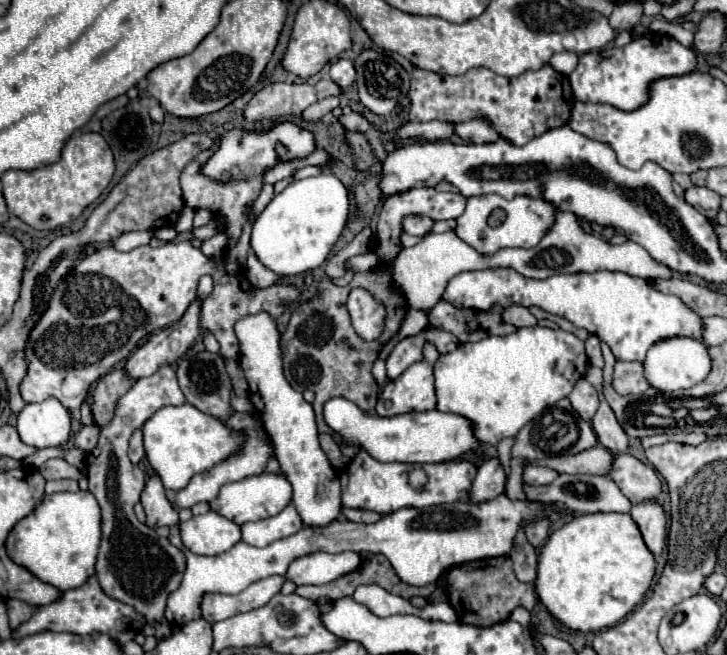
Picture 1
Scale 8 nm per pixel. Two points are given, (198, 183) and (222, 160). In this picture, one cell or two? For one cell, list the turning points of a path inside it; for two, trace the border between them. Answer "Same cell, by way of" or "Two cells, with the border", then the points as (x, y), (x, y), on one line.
Two cells, with the border (221, 137), (218, 151), (202, 168), (202, 172), (206, 176), (214, 180), (229, 182), (231, 179), (239, 180), (264, 173)

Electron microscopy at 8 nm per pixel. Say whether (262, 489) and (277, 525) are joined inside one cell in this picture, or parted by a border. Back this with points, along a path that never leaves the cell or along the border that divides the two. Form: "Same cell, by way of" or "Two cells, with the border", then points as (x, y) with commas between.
Two cells, with the border (241, 527), (246, 522), (265, 520), (266, 518), (277, 516), (291, 505)

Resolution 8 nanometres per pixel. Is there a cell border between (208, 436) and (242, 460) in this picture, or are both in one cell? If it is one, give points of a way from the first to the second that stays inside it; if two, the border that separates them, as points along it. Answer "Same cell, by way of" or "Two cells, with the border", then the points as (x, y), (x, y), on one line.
Two cells, with the border (172, 493), (186, 487), (187, 483), (196, 474), (209, 470), (212, 466), (215, 466), (215, 463), (226, 459), (227, 455), (235, 454), (237, 446)

